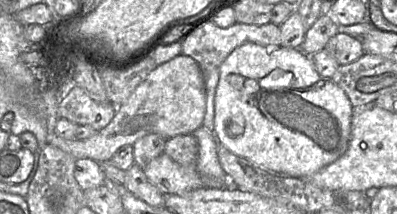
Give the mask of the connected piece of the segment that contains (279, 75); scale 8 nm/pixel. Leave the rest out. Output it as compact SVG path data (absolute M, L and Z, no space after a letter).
M254 43L237 47L219 68L214 103L213 134L218 143L234 155L272 173L308 179L340 158L348 148L354 107L331 78L324 78L315 70L311 56L300 48Z

